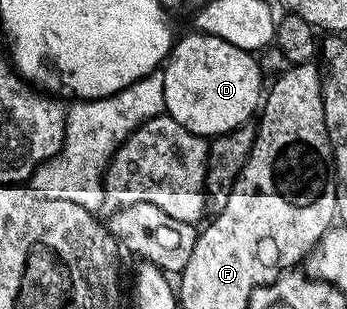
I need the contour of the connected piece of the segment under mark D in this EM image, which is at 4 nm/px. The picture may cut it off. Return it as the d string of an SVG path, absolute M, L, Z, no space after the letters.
M193 31L189 37L181 41L179 38L162 72L167 116L201 139L218 137L240 125L249 124L261 108L265 78L259 60L244 49L208 33Z

